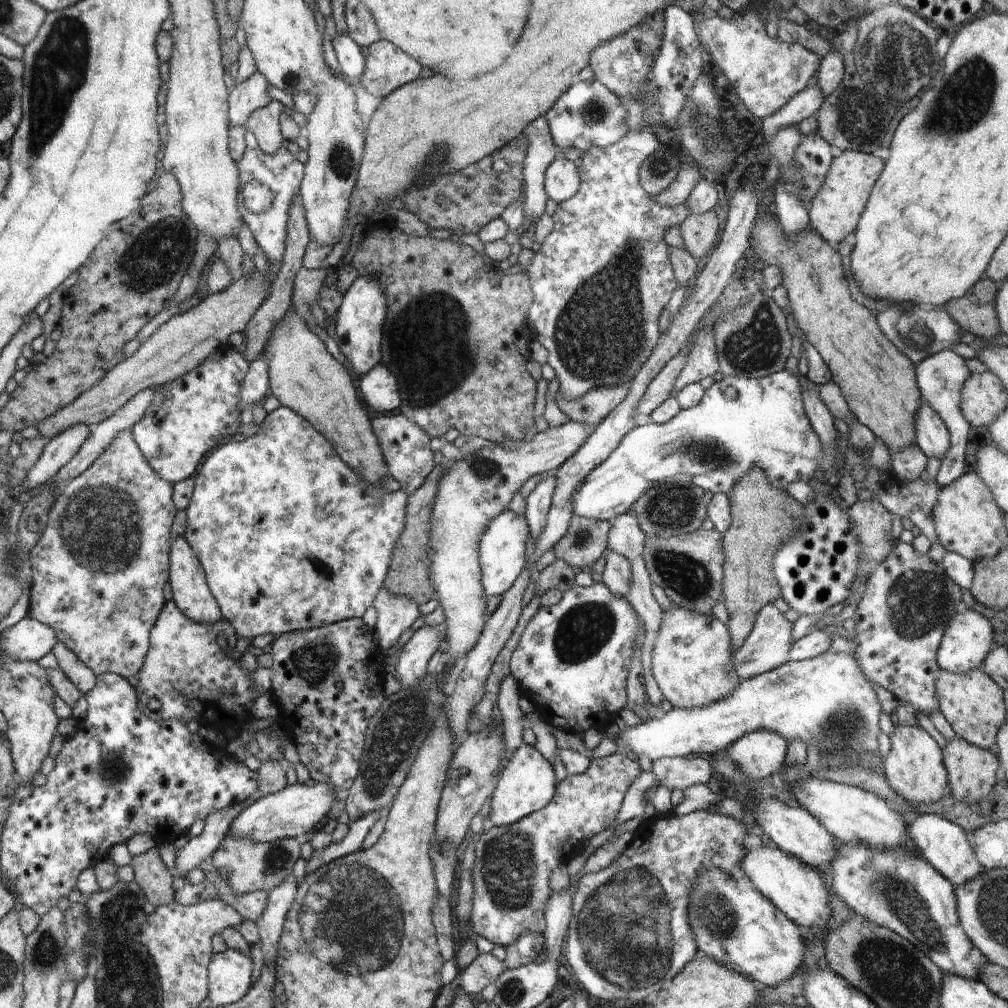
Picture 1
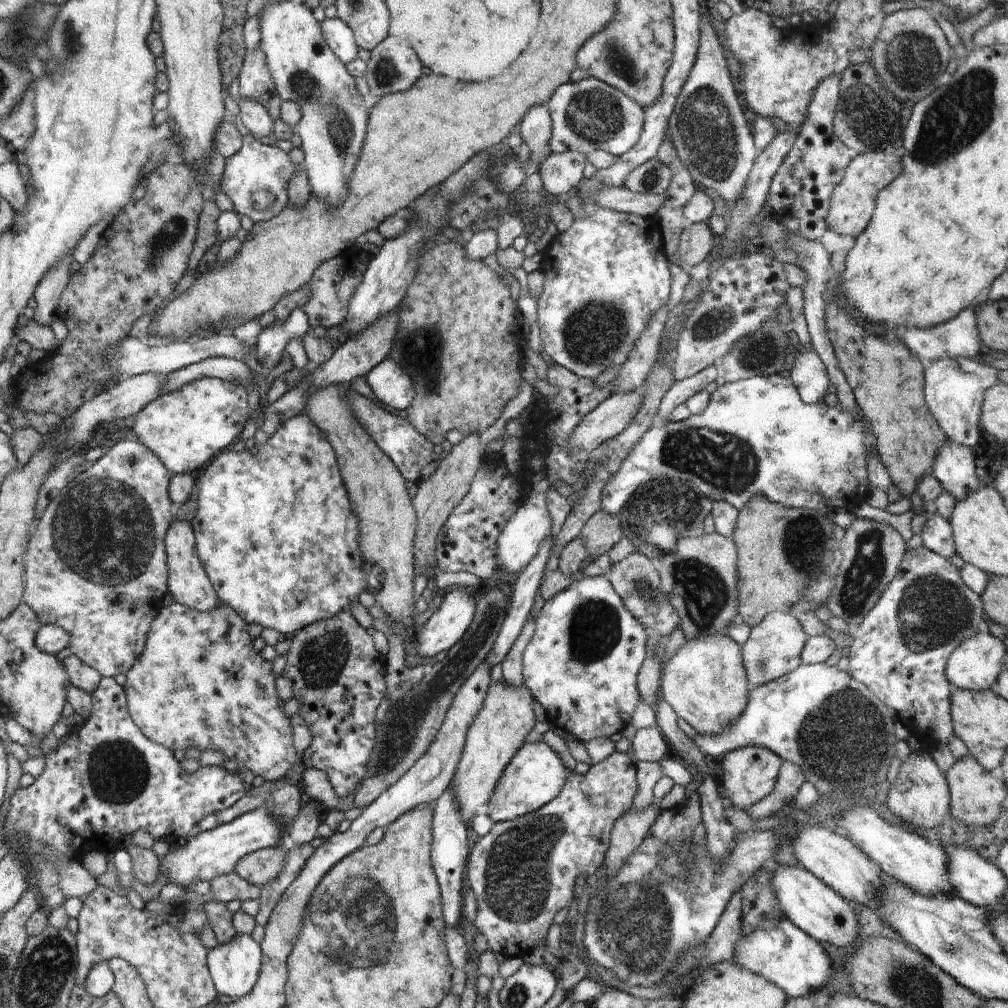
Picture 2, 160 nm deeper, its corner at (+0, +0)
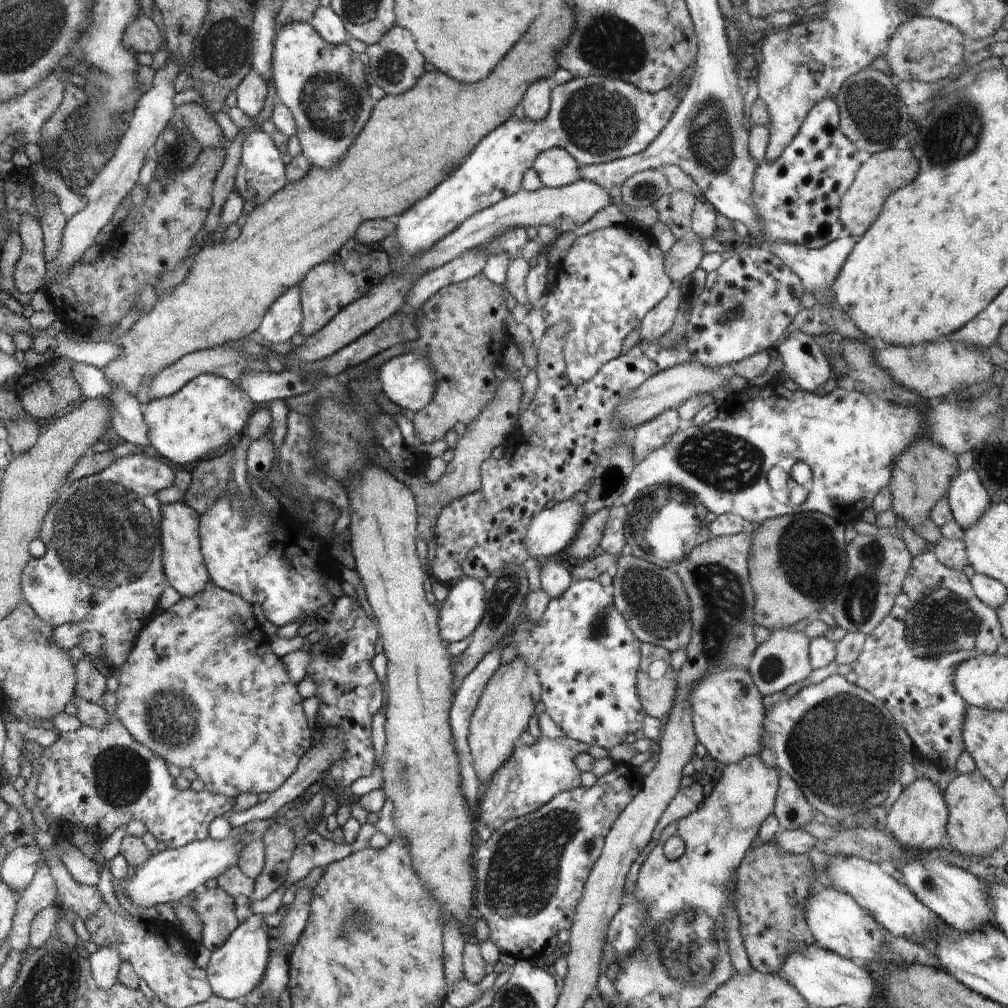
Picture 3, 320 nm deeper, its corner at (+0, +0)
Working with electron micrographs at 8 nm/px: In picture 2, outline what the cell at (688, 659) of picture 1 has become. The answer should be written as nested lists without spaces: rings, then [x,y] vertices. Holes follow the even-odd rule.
[[[723,634],[710,638],[686,639],[684,647],[672,658],[664,661],[660,696],[672,707],[677,717],[686,720],[697,733],[716,737],[737,721],[745,711],[751,688],[748,686],[741,647],[728,635]]]

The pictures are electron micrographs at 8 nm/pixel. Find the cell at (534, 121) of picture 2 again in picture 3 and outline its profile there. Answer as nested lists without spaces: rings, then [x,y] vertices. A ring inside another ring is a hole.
[[[542,78],[527,88],[524,98],[521,100],[527,120],[534,120],[534,122],[544,120],[549,112],[551,91],[554,86],[553,78]]]

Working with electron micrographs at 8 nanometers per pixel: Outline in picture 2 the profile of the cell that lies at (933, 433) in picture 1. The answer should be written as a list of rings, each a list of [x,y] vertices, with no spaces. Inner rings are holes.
[[[948,440],[939,448],[933,464],[933,475],[956,501],[975,493],[984,484],[978,480],[972,449]]]

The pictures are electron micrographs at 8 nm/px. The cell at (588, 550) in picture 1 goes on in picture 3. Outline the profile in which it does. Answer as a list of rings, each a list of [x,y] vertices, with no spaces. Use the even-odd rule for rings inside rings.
[[[618,504],[610,507],[608,518],[606,518],[606,526],[600,538],[600,547],[604,553],[619,557],[624,546],[627,544],[625,540],[625,525],[628,514],[628,506]]]

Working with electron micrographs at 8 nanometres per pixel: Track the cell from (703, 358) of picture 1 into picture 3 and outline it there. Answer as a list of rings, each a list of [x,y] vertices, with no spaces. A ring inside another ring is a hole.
[[[672,408],[636,427],[636,438],[632,442],[634,463],[642,462],[642,458],[646,458],[650,450],[654,452],[662,448],[662,444],[666,444],[668,438],[679,428],[679,420],[677,410]]]

